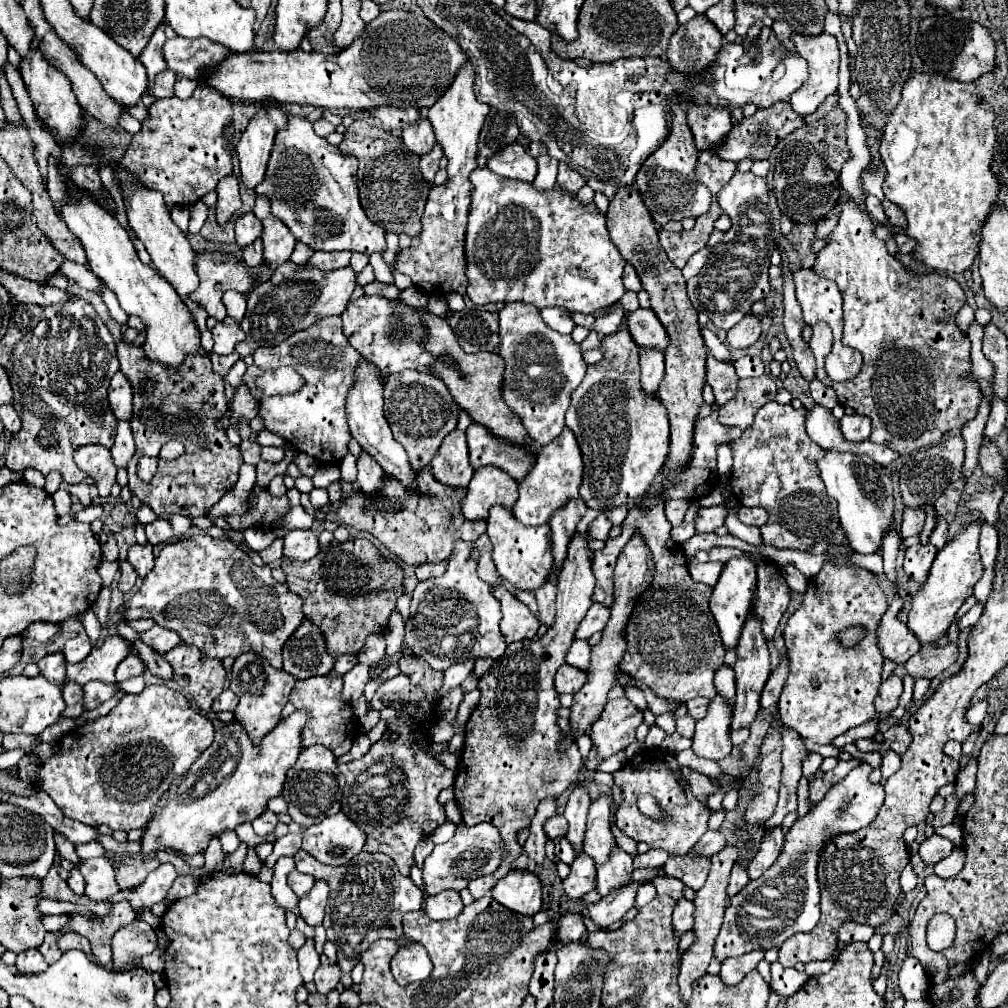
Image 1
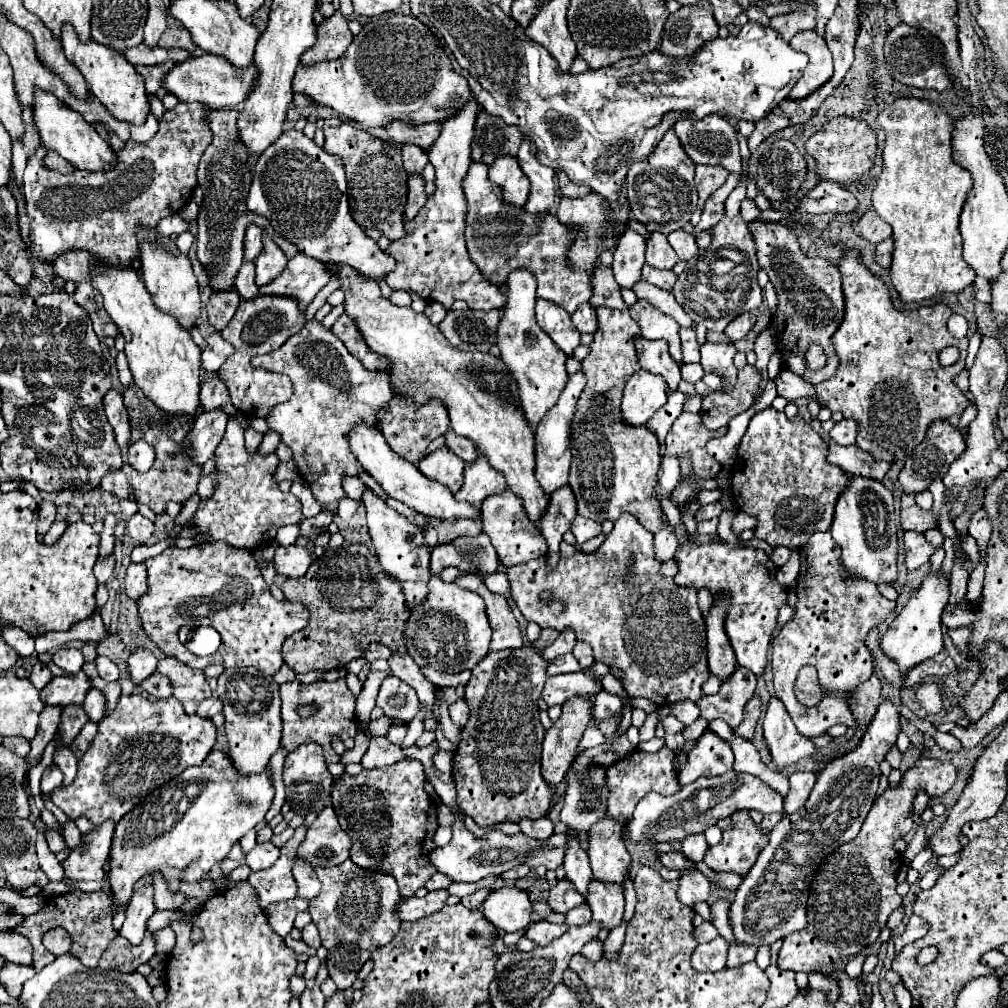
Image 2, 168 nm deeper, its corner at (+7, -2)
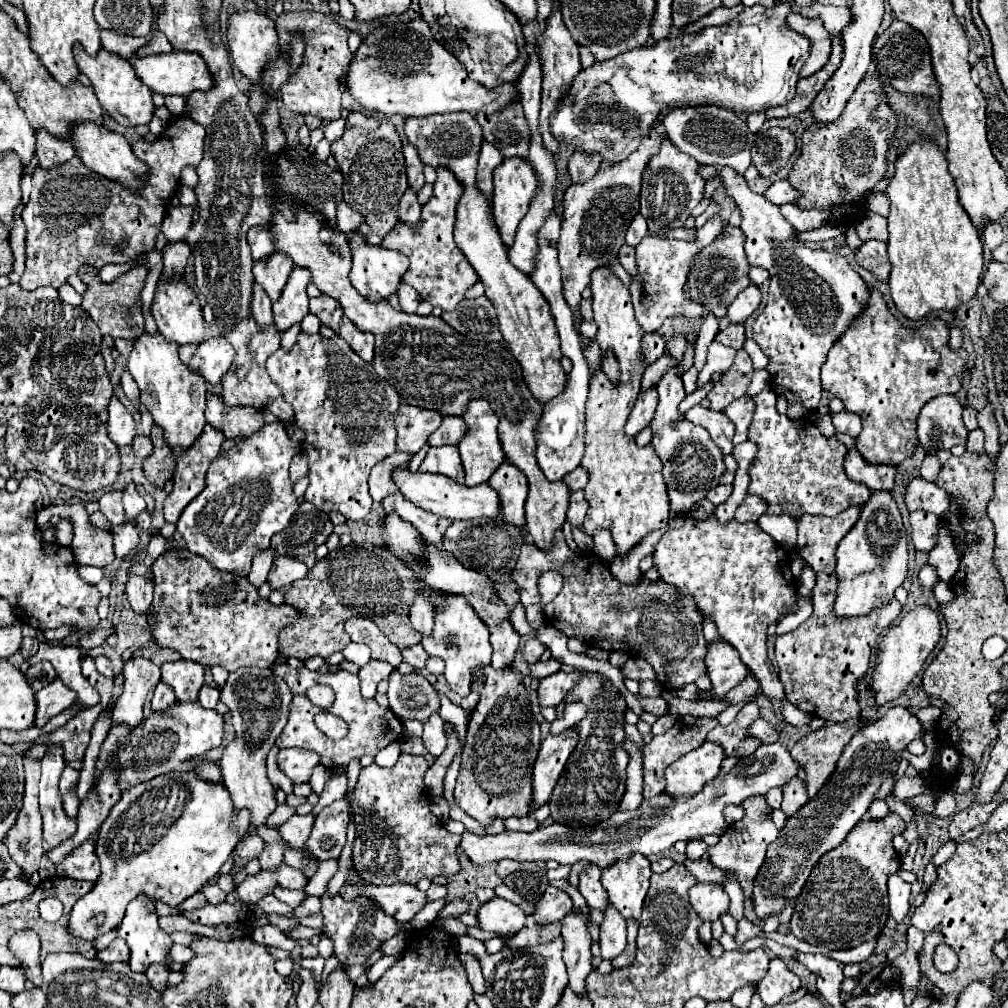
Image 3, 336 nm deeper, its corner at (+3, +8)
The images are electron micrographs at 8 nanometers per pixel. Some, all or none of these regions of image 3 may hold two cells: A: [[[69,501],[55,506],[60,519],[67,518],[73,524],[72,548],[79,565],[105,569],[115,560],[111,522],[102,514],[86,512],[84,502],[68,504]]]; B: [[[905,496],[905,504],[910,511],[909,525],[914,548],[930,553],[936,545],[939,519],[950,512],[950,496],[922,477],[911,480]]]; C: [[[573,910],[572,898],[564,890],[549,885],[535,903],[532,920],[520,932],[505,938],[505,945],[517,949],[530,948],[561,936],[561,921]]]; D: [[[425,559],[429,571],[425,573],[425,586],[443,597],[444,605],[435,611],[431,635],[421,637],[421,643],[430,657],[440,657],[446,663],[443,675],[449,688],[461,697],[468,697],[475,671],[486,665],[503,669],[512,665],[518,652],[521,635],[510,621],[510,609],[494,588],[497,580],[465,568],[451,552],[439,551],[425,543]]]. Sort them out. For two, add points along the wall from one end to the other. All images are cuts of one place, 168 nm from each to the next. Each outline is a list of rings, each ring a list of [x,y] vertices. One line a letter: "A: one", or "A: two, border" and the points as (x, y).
A: two, border (89, 515), (88, 521), (94, 527), (110, 531)
B: two, border (910, 513), (916, 510), (928, 511), (939, 518)
C: two, border (532, 920), (542, 923), (555, 920), (560, 921)
D: two, border (437, 591), (462, 593), (467, 598), (475, 613), (489, 629), (492, 649), (490, 664)

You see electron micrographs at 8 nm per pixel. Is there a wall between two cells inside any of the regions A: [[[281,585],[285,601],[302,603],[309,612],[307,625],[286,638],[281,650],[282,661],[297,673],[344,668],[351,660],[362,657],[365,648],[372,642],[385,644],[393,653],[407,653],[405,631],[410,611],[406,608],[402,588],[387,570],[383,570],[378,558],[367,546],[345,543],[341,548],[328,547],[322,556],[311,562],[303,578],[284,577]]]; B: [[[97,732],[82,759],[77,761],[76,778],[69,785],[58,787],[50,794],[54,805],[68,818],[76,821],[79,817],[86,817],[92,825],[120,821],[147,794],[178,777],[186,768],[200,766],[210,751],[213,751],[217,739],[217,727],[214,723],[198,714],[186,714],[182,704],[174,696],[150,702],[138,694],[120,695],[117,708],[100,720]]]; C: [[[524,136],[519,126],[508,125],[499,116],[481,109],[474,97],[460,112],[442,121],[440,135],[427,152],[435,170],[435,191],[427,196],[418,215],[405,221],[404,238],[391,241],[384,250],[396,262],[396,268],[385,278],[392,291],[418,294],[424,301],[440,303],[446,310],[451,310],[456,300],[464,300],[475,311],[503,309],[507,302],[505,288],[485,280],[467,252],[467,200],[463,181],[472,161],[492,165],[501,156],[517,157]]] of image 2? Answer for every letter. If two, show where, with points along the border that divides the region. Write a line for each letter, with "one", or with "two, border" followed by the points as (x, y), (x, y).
A: one
B: one
C: two, border (480, 108), (476, 113), (470, 142), (470, 158), (472, 160)

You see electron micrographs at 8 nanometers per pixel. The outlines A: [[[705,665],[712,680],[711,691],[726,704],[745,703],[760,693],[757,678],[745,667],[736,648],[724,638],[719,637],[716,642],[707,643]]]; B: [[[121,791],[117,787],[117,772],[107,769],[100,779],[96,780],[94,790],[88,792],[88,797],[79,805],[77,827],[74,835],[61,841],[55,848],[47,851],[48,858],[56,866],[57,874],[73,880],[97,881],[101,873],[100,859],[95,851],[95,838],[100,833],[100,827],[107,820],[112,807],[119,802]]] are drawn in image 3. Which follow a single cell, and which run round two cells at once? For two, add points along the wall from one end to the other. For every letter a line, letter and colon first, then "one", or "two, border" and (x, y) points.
A: two, border (748, 671), (741, 680), (722, 696), (723, 698)
B: two, border (94, 838), (85, 841), (56, 865)

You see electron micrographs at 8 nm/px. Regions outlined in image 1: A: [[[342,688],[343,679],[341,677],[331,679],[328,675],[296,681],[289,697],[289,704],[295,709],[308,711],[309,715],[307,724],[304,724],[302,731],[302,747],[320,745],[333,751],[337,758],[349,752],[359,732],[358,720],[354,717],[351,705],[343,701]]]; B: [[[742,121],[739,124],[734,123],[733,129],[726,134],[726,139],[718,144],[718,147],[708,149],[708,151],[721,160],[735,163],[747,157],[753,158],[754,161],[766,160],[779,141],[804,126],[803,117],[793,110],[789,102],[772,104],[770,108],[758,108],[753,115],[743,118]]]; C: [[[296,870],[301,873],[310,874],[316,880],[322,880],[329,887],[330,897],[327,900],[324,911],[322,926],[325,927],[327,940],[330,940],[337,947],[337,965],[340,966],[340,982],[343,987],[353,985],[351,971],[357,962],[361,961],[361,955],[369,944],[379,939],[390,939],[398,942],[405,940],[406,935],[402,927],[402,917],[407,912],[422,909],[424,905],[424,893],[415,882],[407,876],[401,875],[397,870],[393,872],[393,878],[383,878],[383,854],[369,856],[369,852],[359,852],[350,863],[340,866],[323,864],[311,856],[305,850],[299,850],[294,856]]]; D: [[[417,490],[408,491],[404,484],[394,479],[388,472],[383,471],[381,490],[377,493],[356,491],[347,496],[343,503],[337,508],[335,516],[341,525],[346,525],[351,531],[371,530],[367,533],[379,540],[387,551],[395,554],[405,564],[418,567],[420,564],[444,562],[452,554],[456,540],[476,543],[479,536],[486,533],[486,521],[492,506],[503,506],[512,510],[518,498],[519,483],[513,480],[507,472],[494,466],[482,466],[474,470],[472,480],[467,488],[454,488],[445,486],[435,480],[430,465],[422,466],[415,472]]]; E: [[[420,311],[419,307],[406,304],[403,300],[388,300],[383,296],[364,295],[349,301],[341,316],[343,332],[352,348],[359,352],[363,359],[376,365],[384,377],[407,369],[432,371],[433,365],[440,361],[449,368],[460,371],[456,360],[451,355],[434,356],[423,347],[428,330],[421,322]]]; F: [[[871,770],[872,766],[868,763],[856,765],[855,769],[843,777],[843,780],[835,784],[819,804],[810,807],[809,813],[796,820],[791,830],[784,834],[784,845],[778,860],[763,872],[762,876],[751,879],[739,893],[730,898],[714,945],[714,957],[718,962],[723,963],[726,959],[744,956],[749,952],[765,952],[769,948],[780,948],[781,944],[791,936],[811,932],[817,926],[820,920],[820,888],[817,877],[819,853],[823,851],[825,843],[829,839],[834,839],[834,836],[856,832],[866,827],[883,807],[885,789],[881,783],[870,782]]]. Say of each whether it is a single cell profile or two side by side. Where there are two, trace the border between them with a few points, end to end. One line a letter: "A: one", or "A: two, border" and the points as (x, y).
A: one
B: one
C: one
D: two, border (466, 489), (461, 502), (462, 513), (468, 519), (483, 519), (485, 521)
E: one
F: one

